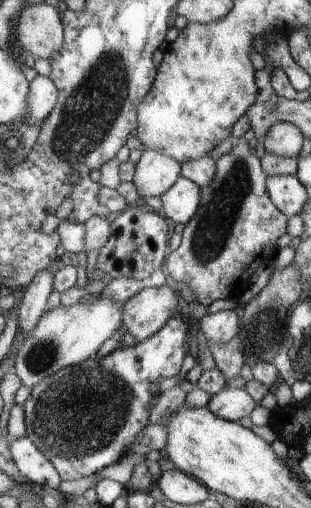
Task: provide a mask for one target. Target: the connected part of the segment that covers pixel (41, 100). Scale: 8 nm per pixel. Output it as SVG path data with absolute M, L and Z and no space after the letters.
M37 75L30 82L30 114L29 118L21 124L34 126L35 123L43 124L51 110L57 104L58 89L49 77Z

